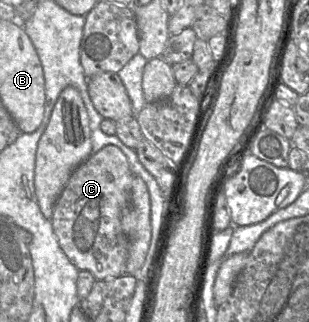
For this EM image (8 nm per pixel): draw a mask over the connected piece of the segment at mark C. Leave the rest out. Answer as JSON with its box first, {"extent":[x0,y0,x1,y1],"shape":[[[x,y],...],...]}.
{"extent":[51,145,133,280],"shape":[[[106,145],[71,173],[55,204],[51,222],[61,249],[78,270],[91,272],[96,280],[126,274],[130,239],[123,230],[122,217],[130,205],[133,177],[123,151]]]}

